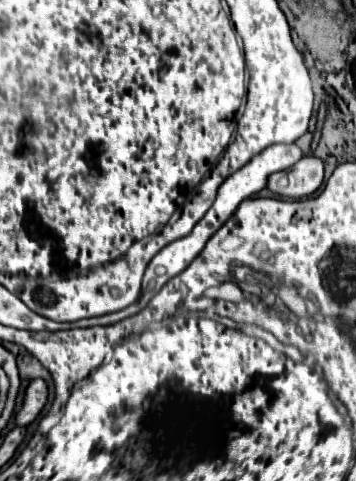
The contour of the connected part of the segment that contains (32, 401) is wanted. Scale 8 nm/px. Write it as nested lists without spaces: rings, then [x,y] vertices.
[[[36,378],[30,382],[26,388],[26,398],[22,410],[16,414],[16,424],[18,426],[28,426],[30,422],[36,420],[36,416],[42,412],[44,404],[48,402],[48,384],[42,378]]]

